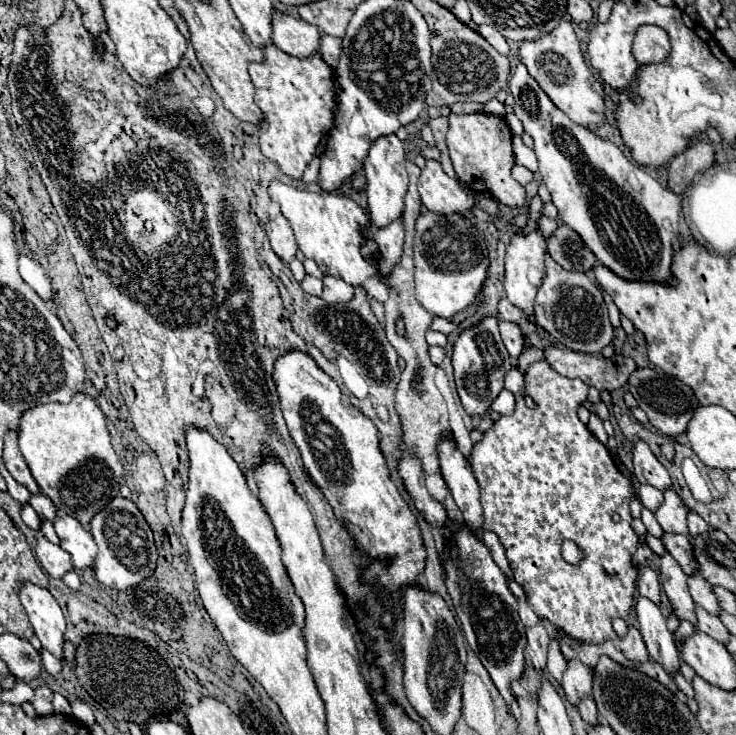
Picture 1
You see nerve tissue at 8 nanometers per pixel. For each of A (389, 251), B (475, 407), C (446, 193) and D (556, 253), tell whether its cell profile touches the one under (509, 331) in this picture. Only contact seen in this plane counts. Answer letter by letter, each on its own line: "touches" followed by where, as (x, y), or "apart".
A: apart
B: touches (503, 343)
C: apart
D: apart

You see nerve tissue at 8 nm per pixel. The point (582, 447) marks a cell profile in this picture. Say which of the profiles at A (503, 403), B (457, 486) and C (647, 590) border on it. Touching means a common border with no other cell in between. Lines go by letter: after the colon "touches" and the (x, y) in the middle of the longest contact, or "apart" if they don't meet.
A: touches (514, 408)
B: touches (479, 494)
C: touches (636, 581)

